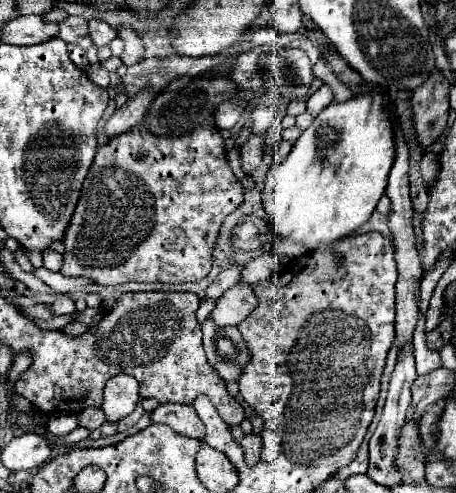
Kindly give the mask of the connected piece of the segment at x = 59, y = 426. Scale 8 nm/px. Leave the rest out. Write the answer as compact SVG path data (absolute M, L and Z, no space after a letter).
M54 413L46 425L46 431L52 437L64 437L76 427L78 427L78 421L74 413Z

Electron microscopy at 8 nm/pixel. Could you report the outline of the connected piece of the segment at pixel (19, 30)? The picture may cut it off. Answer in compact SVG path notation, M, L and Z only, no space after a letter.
M22 15L6 23L2 43L10 45L36 45L58 37L58 23L48 23L38 15Z

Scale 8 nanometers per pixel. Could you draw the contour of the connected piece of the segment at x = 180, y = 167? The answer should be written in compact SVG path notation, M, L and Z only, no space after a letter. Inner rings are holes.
M212 123L200 125L180 139L156 137L148 127L132 127L106 145L94 157L82 185L80 201L66 231L62 273L88 277L98 285L138 283L198 283L210 273L212 247L222 221L244 201L244 187L226 161L226 145ZM156 149L164 149L156 157Z

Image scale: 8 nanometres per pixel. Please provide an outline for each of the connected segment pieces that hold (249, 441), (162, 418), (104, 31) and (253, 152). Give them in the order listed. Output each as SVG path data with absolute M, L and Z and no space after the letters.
M248 433L246 437L242 437L240 445L242 445L244 455L246 455L246 465L258 463L258 455L260 455L260 449L262 449L262 439L260 439L260 435Z
M182 403L158 405L152 411L152 421L154 423L164 423L164 425L172 427L176 433L186 435L186 437L202 439L206 435L206 427L198 419L196 409L192 405L182 405Z
M92 19L92 21L88 21L88 29L90 29L90 39L98 47L100 45L108 45L116 37L116 31L108 23L104 23L104 21Z
M250 135L248 141L242 143L242 167L246 173L256 169L262 161L262 155L266 151L266 135Z

